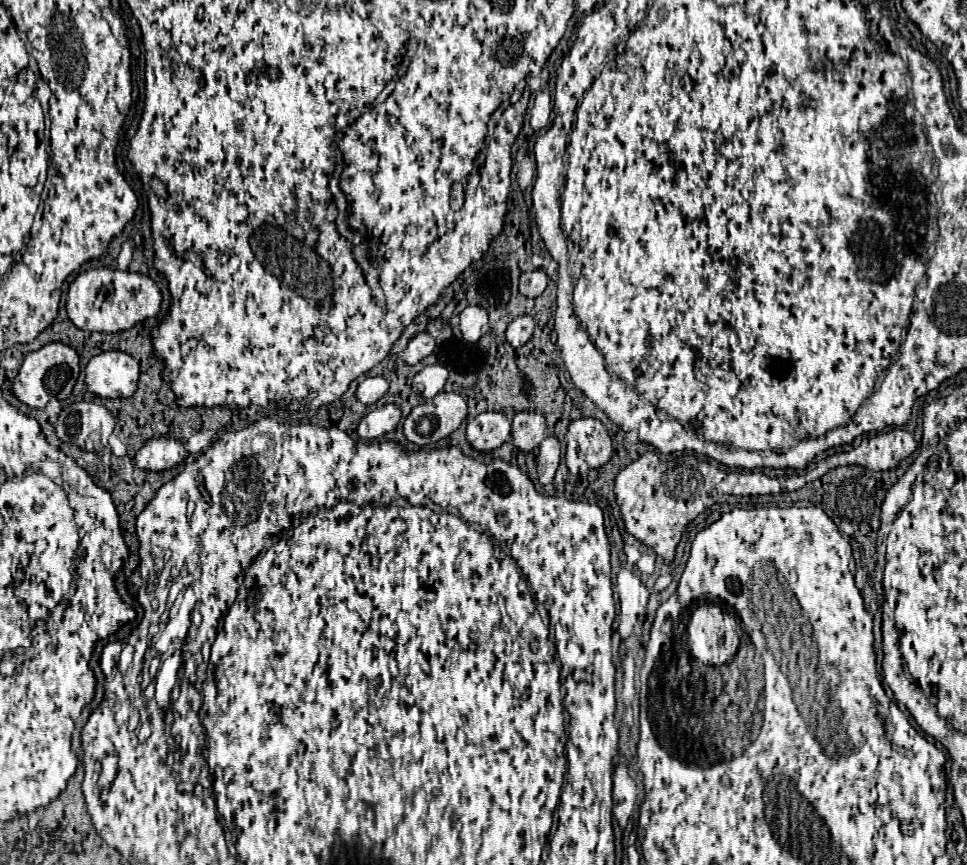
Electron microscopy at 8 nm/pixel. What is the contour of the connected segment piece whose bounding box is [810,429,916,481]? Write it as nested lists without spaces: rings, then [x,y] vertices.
[[[888,429],[872,437],[864,437],[858,447],[848,453],[836,453],[818,463],[810,471],[810,481],[822,477],[832,467],[840,465],[860,465],[870,471],[890,471],[900,465],[906,457],[916,451],[914,435],[902,429]]]

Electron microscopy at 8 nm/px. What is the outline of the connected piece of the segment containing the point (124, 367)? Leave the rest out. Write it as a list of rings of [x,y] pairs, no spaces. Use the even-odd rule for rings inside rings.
[[[106,351],[92,357],[84,367],[84,385],[104,399],[130,397],[136,391],[140,367],[122,351]]]

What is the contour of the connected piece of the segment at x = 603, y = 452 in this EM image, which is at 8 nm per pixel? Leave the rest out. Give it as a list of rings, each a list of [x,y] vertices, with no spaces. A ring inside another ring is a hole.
[[[600,419],[570,421],[566,431],[566,465],[570,473],[588,473],[602,467],[612,455],[612,441]]]

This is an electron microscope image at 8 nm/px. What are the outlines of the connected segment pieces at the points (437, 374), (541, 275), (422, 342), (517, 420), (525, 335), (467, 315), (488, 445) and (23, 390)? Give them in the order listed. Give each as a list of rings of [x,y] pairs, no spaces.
[[[428,365],[416,373],[412,387],[420,397],[432,399],[444,389],[446,379],[448,379],[448,369],[444,365]]]
[[[536,269],[536,271],[520,275],[520,293],[526,295],[528,299],[542,295],[546,285],[548,285],[548,277],[546,277],[544,269]]]
[[[418,333],[406,347],[404,351],[404,363],[406,365],[416,365],[418,361],[422,361],[424,357],[428,357],[434,351],[436,343],[434,337],[428,333]]]
[[[536,411],[516,413],[512,419],[512,443],[516,449],[528,453],[536,449],[546,437],[546,421]]]
[[[520,315],[516,317],[508,329],[506,329],[506,341],[512,345],[512,347],[520,347],[524,345],[530,337],[532,337],[532,331],[534,331],[534,321],[532,317],[528,315]]]
[[[470,305],[460,313],[460,331],[466,341],[476,343],[488,329],[488,313],[484,307]]]
[[[486,411],[474,417],[466,427],[466,439],[472,449],[490,453],[510,439],[510,423],[502,413]]]
[[[48,343],[42,349],[26,355],[26,359],[12,383],[12,393],[28,407],[44,409],[50,399],[64,401],[72,393],[72,387],[74,387],[78,375],[80,375],[78,353],[64,343]]]

